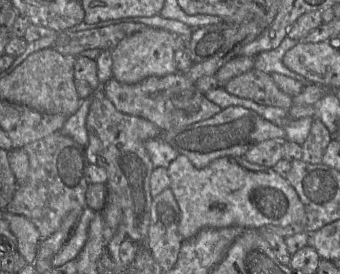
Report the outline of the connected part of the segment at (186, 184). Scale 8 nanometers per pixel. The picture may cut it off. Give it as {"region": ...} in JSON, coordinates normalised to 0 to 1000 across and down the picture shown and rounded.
{"region":[[[526,562],[491,613],[497,690],[509,701],[529,763],[524,843],[538,876],[571,865],[600,832],[703,825],[718,836],[762,836],[776,821],[891,821],[900,774],[874,701],[856,672],[800,613],[738,595],[715,573],[650,573],[594,617],[576,613],[541,566]]]}

